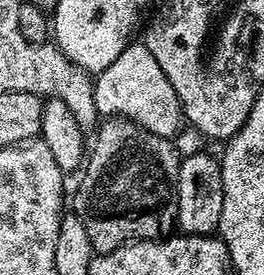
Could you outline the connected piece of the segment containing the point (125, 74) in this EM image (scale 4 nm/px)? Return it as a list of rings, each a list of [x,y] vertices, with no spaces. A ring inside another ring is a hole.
[[[146,42],[129,43],[113,64],[98,72],[92,87],[94,105],[100,116],[131,119],[151,133],[170,140],[176,138],[181,125],[184,126],[183,106],[176,90],[165,77],[153,53],[149,52]]]

